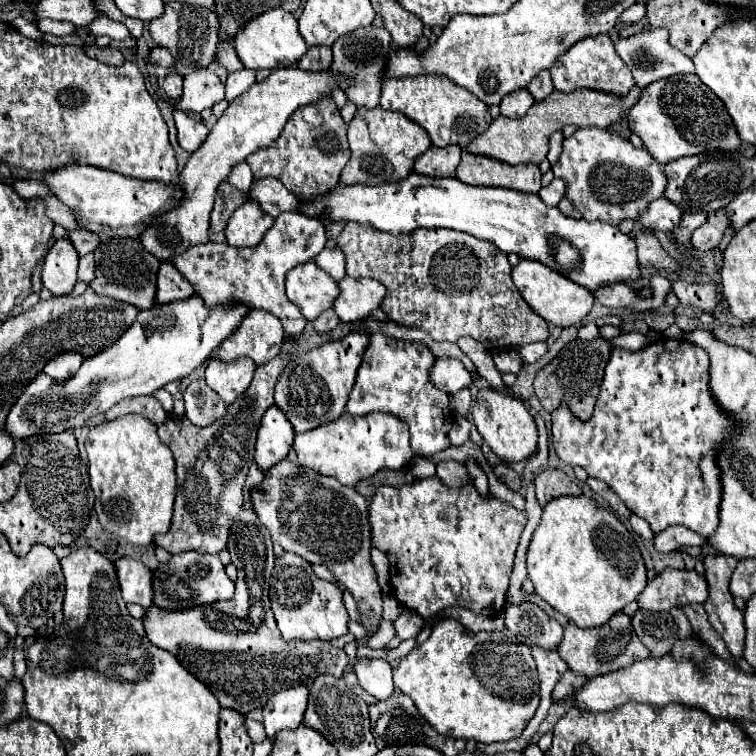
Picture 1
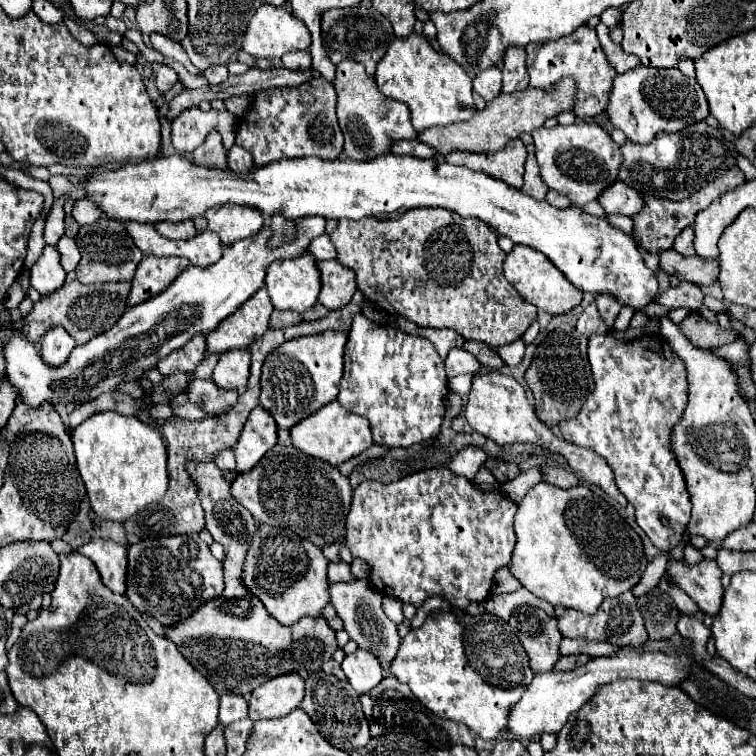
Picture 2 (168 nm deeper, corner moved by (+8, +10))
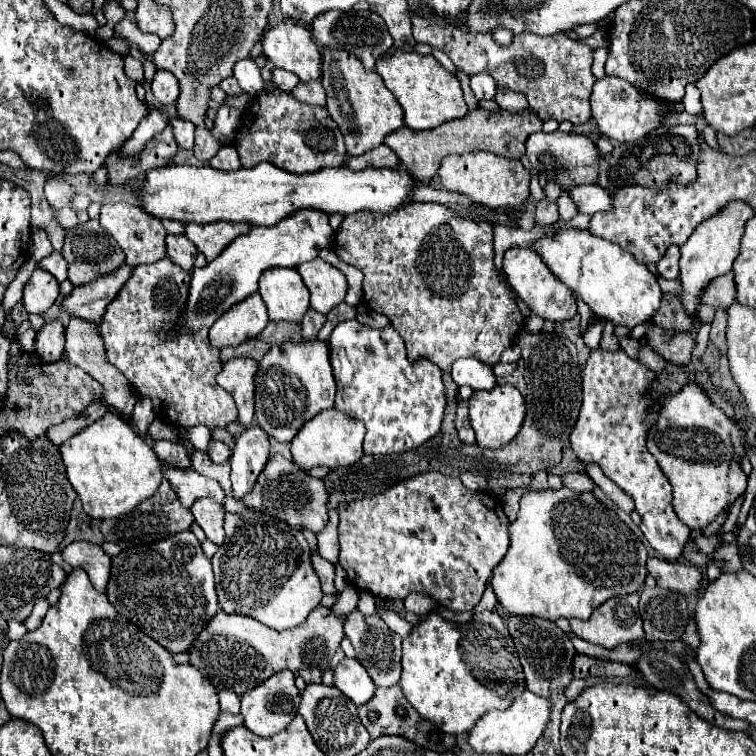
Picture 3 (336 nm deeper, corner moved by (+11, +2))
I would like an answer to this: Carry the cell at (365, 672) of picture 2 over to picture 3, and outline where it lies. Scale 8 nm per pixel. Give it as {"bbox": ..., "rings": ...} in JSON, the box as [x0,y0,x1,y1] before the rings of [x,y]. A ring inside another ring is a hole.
{"bbox":[335,657,375,705],"rings":[[[345,657],[335,667],[335,687],[341,689],[355,705],[367,703],[375,693],[375,683],[357,659]]]}

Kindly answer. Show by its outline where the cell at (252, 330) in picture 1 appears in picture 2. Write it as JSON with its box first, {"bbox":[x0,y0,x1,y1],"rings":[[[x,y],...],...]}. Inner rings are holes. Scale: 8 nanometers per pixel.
{"bbox":[208,289,274,353],"rings":[[[258,289],[242,303],[232,317],[226,317],[212,333],[208,333],[208,353],[224,353],[238,347],[248,347],[268,331],[268,319],[274,307],[268,291]]]}

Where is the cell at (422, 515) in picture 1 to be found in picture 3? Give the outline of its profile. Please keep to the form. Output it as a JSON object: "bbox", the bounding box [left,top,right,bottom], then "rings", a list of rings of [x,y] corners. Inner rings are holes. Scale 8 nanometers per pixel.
{"bbox":[339,473,509,613],"rings":[[[419,473],[415,477],[409,477],[397,485],[393,485],[391,489],[387,489],[381,495],[369,497],[369,499],[361,499],[361,501],[351,501],[347,503],[347,507],[341,511],[341,521],[339,521],[339,543],[341,543],[341,551],[339,551],[339,563],[347,573],[349,583],[357,585],[363,591],[373,593],[379,599],[391,601],[391,599],[405,599],[411,593],[423,593],[431,599],[435,599],[439,605],[447,607],[449,611],[461,613],[461,611],[471,611],[485,589],[485,583],[491,579],[493,569],[501,563],[501,559],[505,557],[507,549],[509,549],[509,517],[503,511],[503,505],[499,499],[495,499],[493,495],[489,495],[487,491],[471,491],[467,489],[459,477],[447,477],[441,473]]]}

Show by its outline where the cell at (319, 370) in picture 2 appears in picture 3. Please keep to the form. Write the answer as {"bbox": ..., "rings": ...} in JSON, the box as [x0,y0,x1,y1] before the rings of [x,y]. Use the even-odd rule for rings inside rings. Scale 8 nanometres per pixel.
{"bbox":[255,339,337,441],"rings":[[[317,339],[317,341],[271,345],[271,349],[263,355],[263,359],[257,365],[259,369],[255,375],[255,421],[263,431],[267,431],[269,437],[275,437],[277,441],[291,441],[305,421],[333,407],[337,385],[331,369],[331,353],[327,341]]]}

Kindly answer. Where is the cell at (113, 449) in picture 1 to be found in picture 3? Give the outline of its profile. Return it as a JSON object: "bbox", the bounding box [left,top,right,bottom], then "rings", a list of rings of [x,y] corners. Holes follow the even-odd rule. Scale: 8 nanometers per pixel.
{"bbox":[61,413,163,519],"rings":[[[107,413],[65,441],[61,445],[61,457],[67,465],[67,479],[81,497],[85,513],[95,519],[131,513],[139,503],[157,493],[163,479],[161,461],[153,447],[117,413]]]}

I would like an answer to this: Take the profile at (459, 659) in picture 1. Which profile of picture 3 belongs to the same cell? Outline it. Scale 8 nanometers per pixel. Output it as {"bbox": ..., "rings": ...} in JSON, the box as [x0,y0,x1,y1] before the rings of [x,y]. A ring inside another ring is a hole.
{"bbox":[401,611,525,733],"rings":[[[483,611],[467,623],[445,621],[431,613],[403,639],[401,689],[417,713],[445,733],[469,733],[493,709],[507,709],[525,691],[523,669],[513,639],[499,613]]]}

